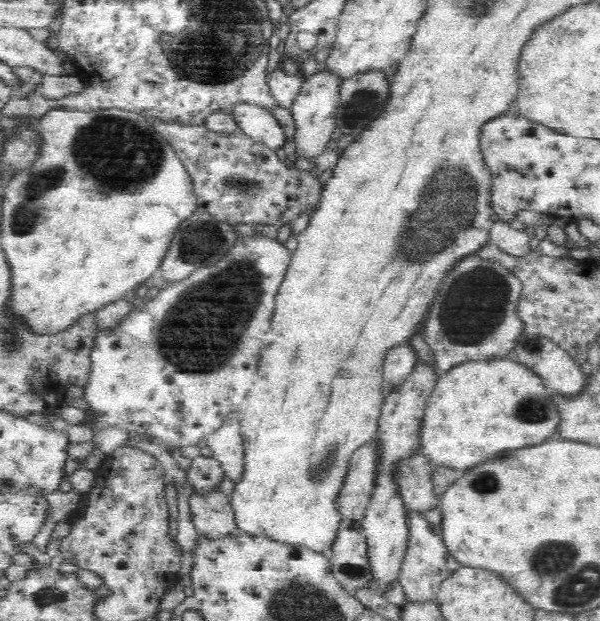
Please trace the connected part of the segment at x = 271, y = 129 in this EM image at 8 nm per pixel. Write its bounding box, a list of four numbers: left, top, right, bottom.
[232,102,286,153]

